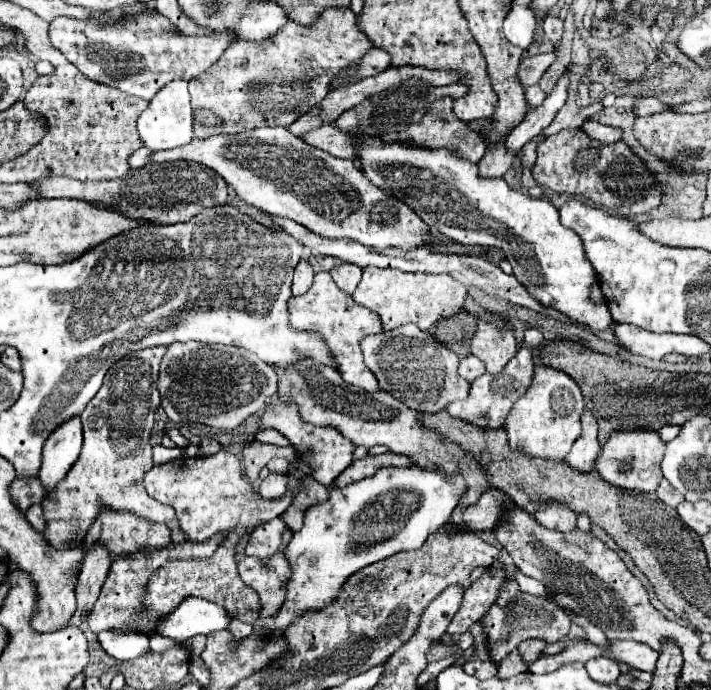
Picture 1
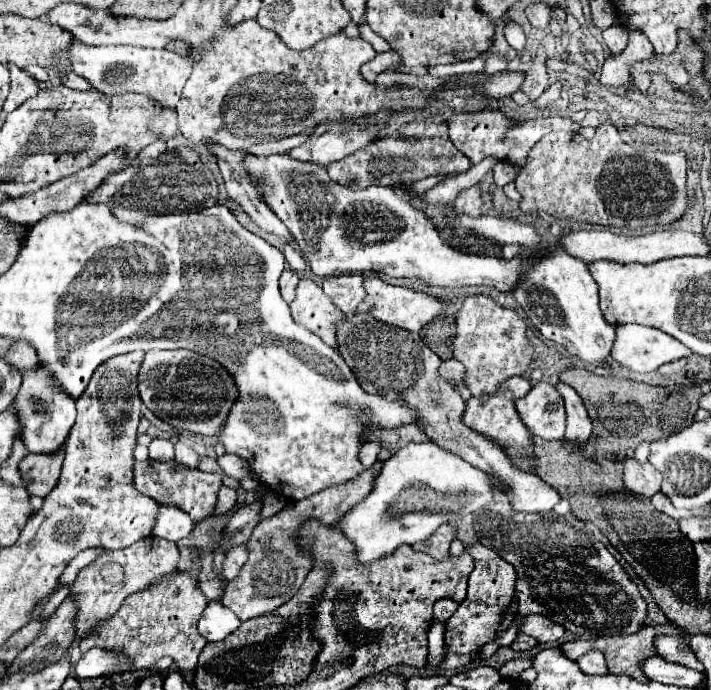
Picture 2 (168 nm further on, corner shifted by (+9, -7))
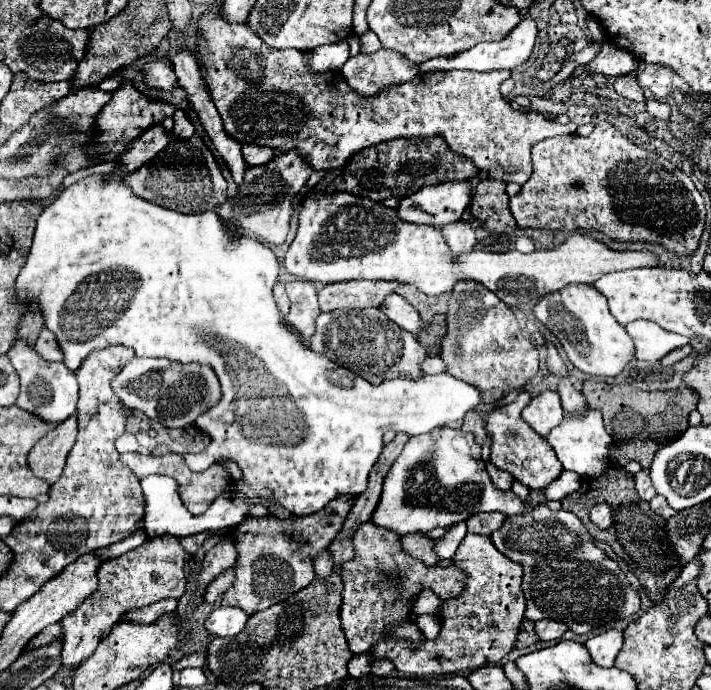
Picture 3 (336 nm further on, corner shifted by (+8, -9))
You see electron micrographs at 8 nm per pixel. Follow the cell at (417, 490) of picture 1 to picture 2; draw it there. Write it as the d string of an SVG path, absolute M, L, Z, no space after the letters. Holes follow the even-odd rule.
M435 442L407 444L387 458L371 492L351 510L333 522L333 528L353 544L353 556L359 564L395 554L403 544L425 542L443 522L455 522L473 514L491 498L497 480L467 464L461 456L441 450Z

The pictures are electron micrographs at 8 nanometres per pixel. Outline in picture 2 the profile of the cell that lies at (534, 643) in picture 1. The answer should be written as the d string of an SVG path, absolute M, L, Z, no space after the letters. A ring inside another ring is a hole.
M519 634L519 636L515 638L515 642L511 644L511 648L517 650L517 652L531 650L531 648L535 648L535 646L537 646L537 640L535 640L535 638L529 638L529 636L525 636L525 634Z

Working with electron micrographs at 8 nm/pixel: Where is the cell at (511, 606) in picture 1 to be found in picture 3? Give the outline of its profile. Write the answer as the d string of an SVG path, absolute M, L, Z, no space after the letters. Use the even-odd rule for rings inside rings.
M538 620L536 622L536 634L540 640L560 640L566 632L566 624L556 620Z

